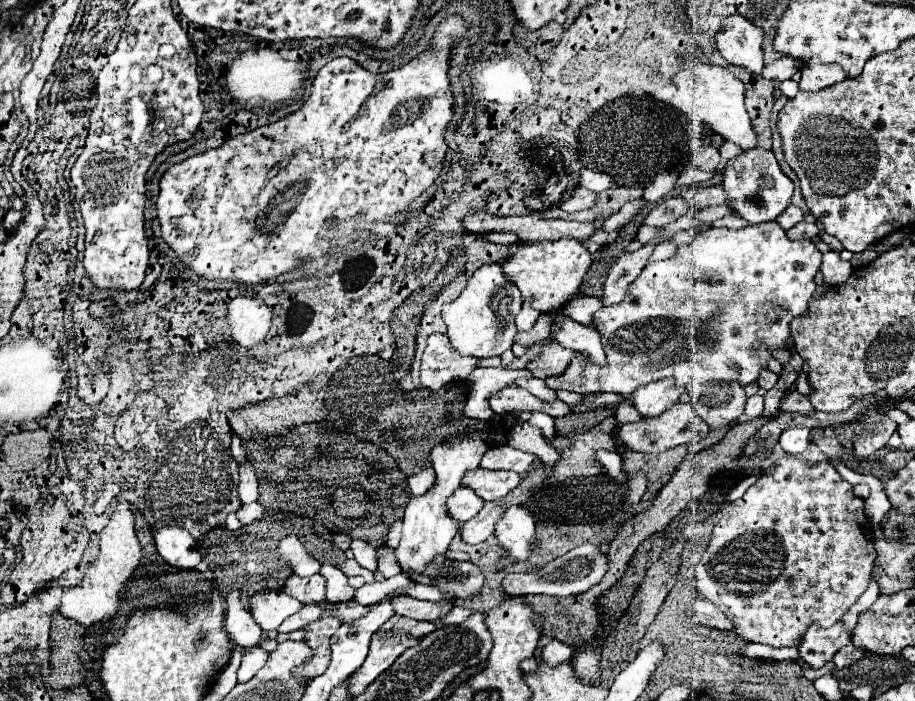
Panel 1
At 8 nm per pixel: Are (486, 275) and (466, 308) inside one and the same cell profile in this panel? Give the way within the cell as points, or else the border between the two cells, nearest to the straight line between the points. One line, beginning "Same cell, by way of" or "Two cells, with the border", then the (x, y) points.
Same cell, by way of (483, 294)

